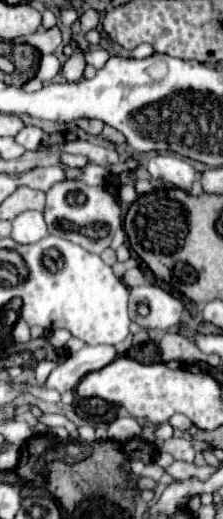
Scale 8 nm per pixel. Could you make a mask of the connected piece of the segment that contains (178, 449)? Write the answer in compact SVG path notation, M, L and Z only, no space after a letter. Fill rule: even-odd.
M173 436L173 438L165 440L163 450L169 452L175 460L183 460L183 462L189 462L189 464L195 460L195 454L197 454L193 444L185 438L179 438L179 436Z

